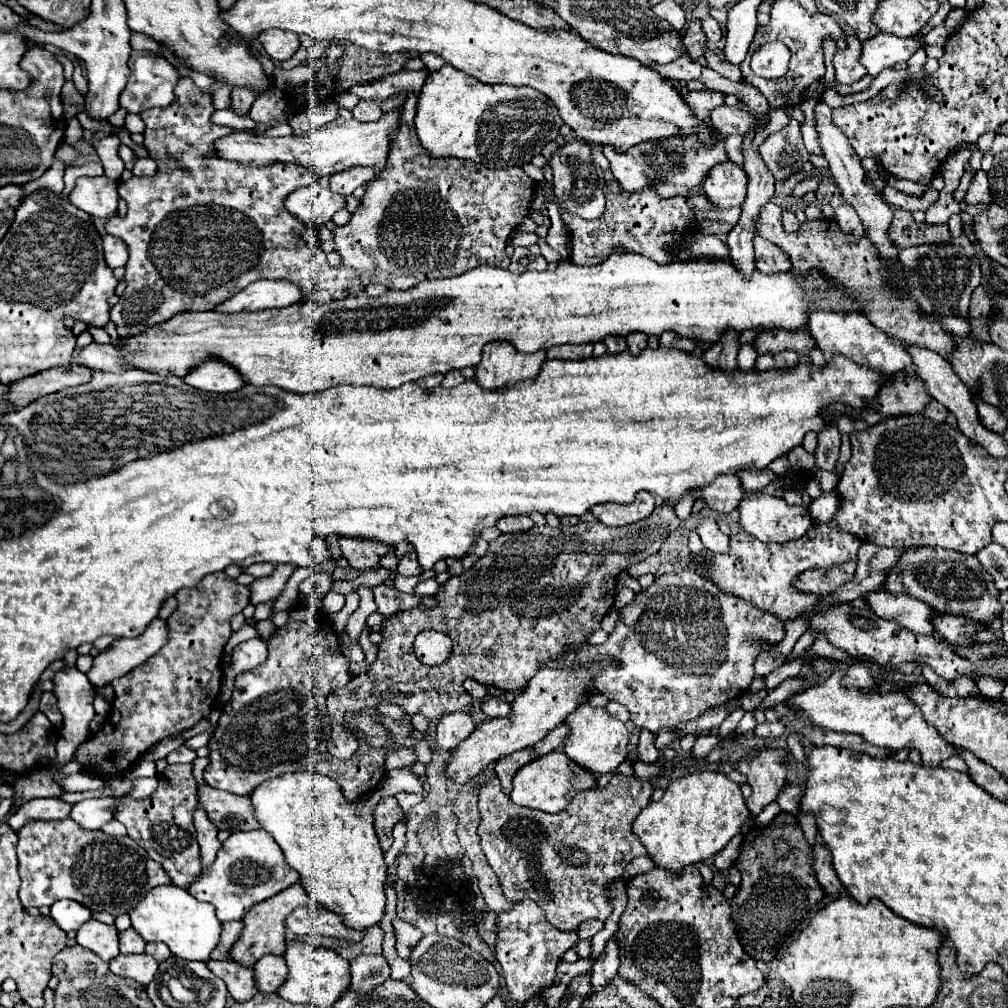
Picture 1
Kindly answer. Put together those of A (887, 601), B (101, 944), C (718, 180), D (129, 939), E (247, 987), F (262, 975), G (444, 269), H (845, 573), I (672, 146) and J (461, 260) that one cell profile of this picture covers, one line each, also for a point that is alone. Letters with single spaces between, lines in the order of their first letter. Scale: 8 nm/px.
A
B
C
D
E
F
G J
H
I

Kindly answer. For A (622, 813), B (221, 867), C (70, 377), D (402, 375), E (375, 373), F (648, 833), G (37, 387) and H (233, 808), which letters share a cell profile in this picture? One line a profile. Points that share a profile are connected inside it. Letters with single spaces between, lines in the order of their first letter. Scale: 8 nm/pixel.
A
B
C G
D E
F
H

